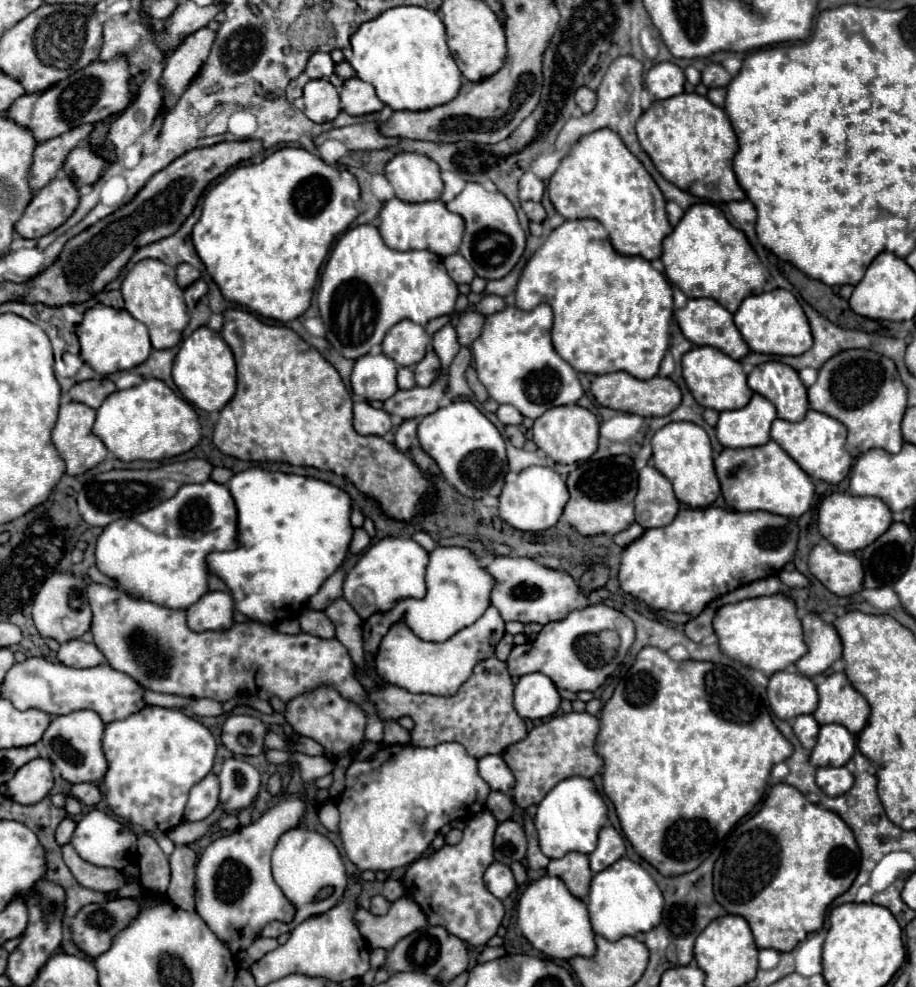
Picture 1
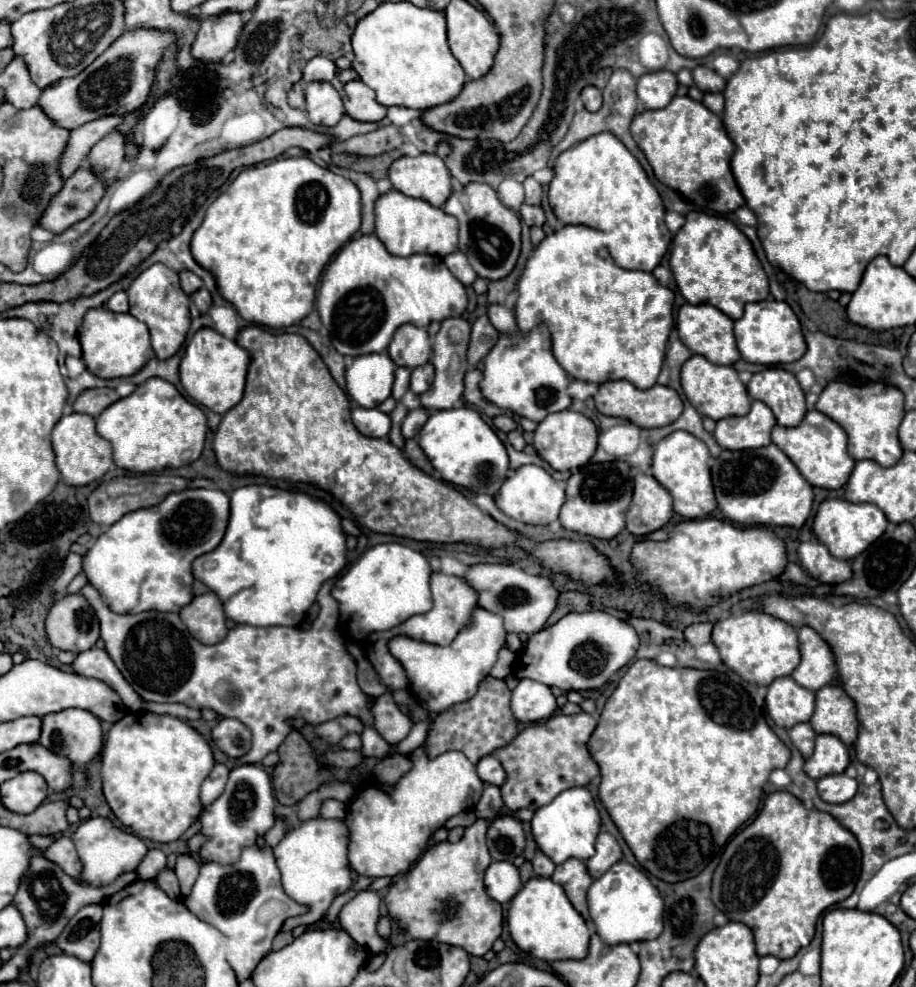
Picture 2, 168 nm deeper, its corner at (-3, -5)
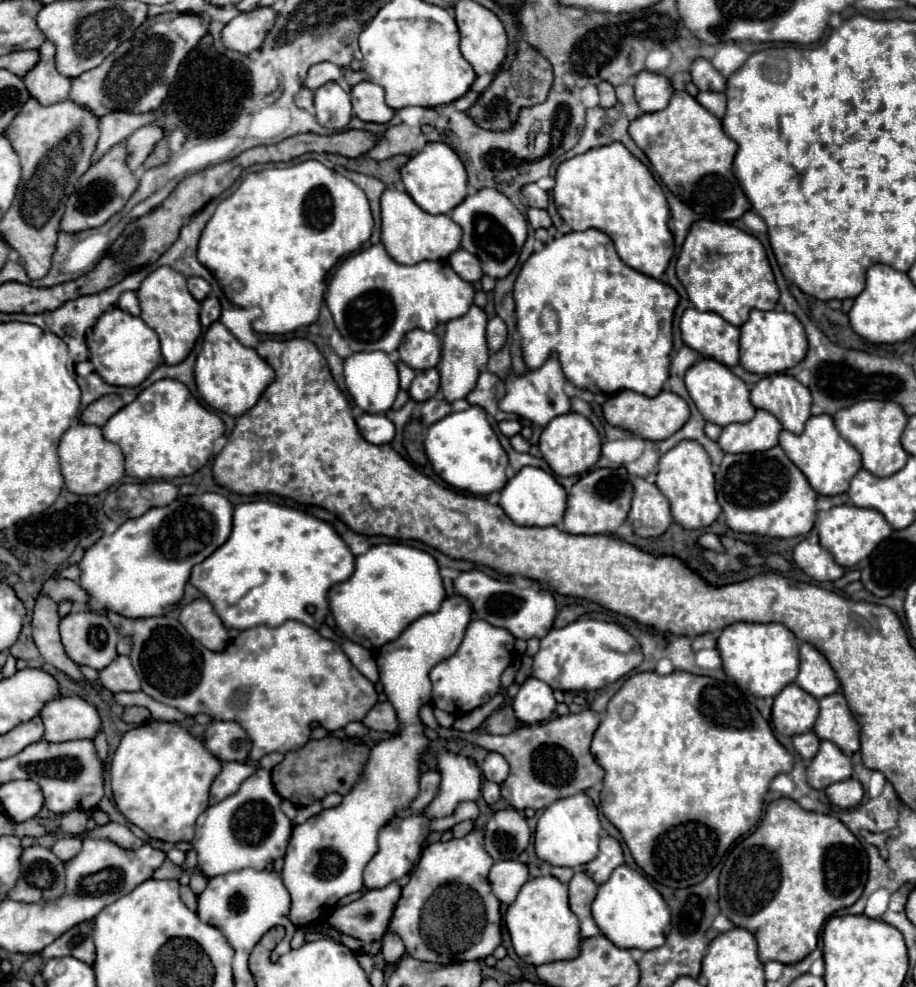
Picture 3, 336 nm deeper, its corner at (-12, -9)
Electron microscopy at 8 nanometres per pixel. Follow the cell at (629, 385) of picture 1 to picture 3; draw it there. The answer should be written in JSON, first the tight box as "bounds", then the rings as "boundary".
{"bounds":[603,389,689,441],"boundary":[[[625,389],[625,391],[609,395],[609,399],[603,403],[603,415],[607,423],[621,429],[629,429],[637,437],[663,441],[665,437],[671,437],[677,429],[681,429],[681,425],[685,425],[685,421],[689,419],[689,405],[671,391],[661,391],[657,397],[647,397],[647,395]]]}

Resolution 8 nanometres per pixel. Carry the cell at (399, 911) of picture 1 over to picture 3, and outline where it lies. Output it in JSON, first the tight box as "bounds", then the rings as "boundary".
{"bounds":[327,883,401,943],"boundary":[[[389,883],[383,889],[365,891],[361,899],[345,907],[335,907],[327,921],[337,931],[343,931],[365,943],[381,941],[387,933],[387,925],[399,895],[401,887],[397,883]]]}

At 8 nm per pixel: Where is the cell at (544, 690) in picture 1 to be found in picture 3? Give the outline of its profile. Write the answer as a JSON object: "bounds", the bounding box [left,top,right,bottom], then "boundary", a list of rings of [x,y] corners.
{"bounds":[513,677,557,723],"boundary":[[[529,677],[513,699],[513,711],[521,723],[547,721],[555,709],[557,701],[553,697],[553,689],[535,677]]]}

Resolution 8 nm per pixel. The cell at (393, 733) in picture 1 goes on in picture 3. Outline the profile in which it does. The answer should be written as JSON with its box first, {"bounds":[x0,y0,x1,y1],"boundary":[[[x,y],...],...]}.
{"bounds":[363,701,399,735],"boundary":[[[389,701],[377,703],[367,713],[367,717],[363,719],[363,723],[369,729],[381,731],[381,733],[389,733],[389,735],[397,735],[399,733],[399,719],[397,719],[397,713],[395,713],[395,709],[393,709],[393,705]]]}

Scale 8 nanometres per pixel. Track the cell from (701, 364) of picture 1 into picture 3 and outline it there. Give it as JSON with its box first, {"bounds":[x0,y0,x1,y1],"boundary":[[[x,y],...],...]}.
{"bounds":[685,359,757,427],"boundary":[[[701,359],[693,367],[689,367],[689,371],[685,373],[685,385],[705,421],[725,427],[729,423],[747,423],[755,417],[757,409],[749,399],[747,385],[729,367],[721,365],[715,359]]]}

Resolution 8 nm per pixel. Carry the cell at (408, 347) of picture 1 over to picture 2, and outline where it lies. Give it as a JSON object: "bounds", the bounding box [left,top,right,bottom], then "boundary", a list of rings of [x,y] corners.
{"bounds":[388,325,432,369],"boundary":[[[402,325],[394,333],[392,343],[388,345],[388,355],[396,365],[408,369],[428,363],[432,355],[432,343],[426,329],[414,325]]]}

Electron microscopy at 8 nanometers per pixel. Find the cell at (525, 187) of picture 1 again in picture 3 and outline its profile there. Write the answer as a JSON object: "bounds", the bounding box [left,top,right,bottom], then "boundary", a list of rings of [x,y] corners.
{"bounds":[525,183,549,209],"boundary":[[[529,183],[529,185],[525,185],[525,193],[527,193],[527,199],[529,199],[529,207],[547,209],[549,195],[547,195],[537,183]]]}

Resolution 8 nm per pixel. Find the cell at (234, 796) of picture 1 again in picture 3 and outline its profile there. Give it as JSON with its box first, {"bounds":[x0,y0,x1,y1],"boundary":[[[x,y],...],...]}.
{"bounds":[191,767,291,877],"boundary":[[[259,767],[241,783],[237,793],[201,813],[191,843],[199,855],[199,869],[207,877],[217,877],[245,867],[263,869],[269,861],[275,861],[285,853],[291,829],[291,821],[281,811],[281,797],[271,783],[271,771]]]}

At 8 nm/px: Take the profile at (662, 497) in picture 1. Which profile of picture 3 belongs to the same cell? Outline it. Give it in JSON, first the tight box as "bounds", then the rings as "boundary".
{"bounds":[629,477,673,537],"boundary":[[[641,477],[633,481],[635,493],[629,511],[629,525],[639,537],[659,537],[673,523],[671,505],[667,497],[657,489],[655,483],[649,483]]]}

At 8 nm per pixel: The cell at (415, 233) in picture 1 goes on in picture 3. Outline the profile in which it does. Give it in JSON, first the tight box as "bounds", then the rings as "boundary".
{"bounds":[381,188,461,265],"boundary":[[[387,188],[381,195],[381,221],[381,243],[385,245],[387,253],[401,265],[415,265],[417,261],[425,259],[447,259],[461,247],[461,227],[455,221],[451,221],[449,215],[431,215],[423,211],[402,188]]]}

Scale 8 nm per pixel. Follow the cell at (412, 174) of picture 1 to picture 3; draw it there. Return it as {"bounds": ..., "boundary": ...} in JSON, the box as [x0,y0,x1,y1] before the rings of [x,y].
{"bounds":[401,143,467,213],"boundary":[[[427,143],[419,155],[411,157],[401,169],[401,181],[411,199],[427,213],[449,213],[467,195],[467,173],[461,159],[449,149],[449,145],[441,143]]]}

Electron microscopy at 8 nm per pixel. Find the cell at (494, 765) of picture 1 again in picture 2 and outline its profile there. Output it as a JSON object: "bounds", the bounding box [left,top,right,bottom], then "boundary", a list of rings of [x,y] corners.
{"bounds":[476,755,506,785],"boundary":[[[492,755],[482,757],[482,759],[478,761],[476,769],[478,769],[478,777],[480,777],[484,783],[490,783],[490,785],[502,785],[504,779],[506,779],[506,773],[504,773],[500,761],[498,761],[496,757],[492,757]]]}

